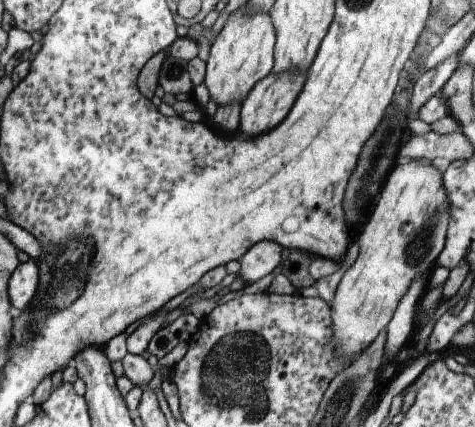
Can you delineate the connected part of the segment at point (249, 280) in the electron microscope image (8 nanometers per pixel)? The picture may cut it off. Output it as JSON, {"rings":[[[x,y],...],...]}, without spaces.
{"rings":[[[263,240],[249,248],[241,258],[239,276],[246,284],[252,284],[271,273],[283,259],[283,246],[274,241]]]}

